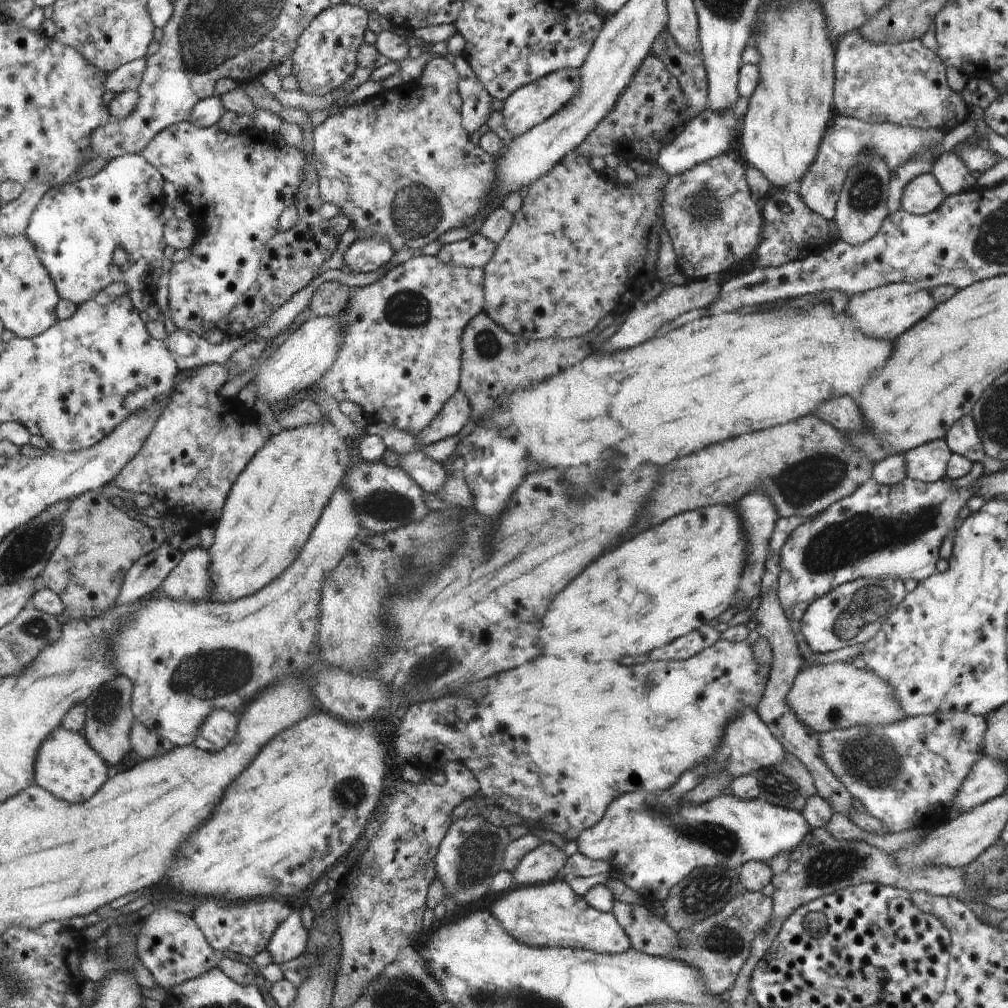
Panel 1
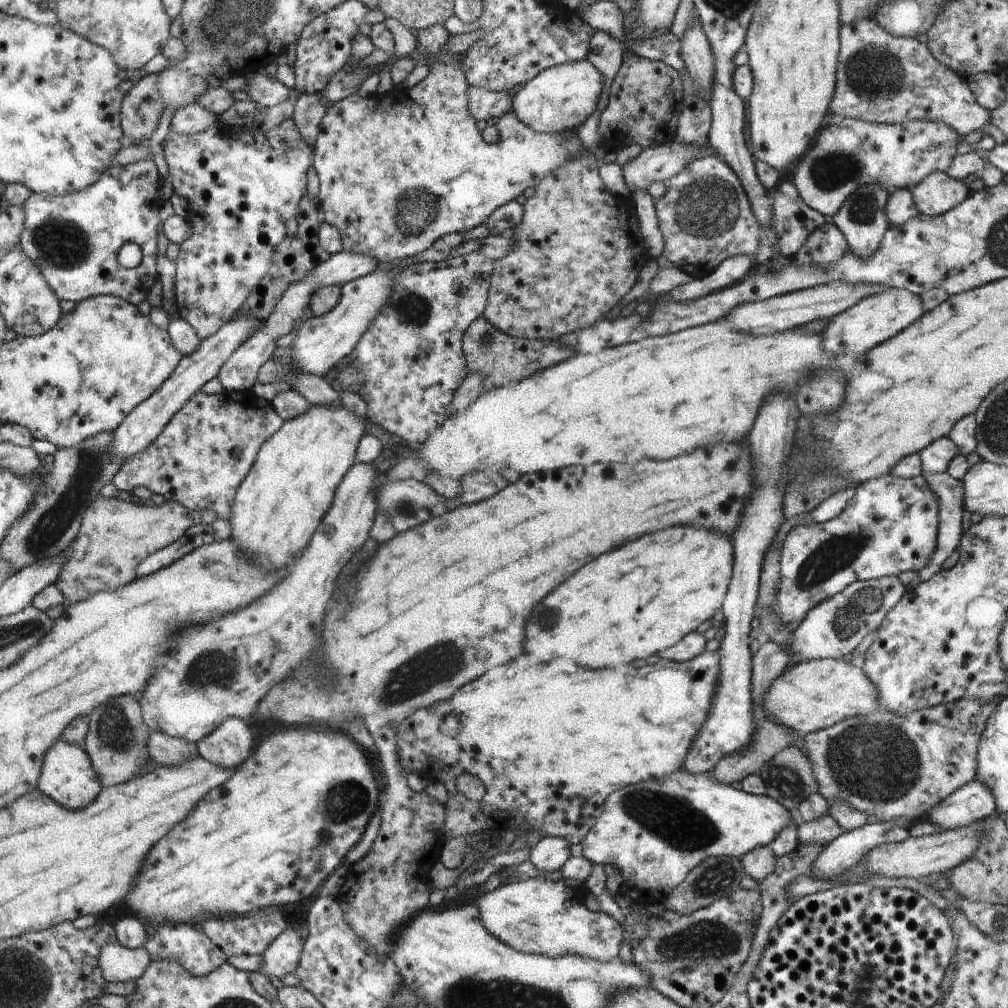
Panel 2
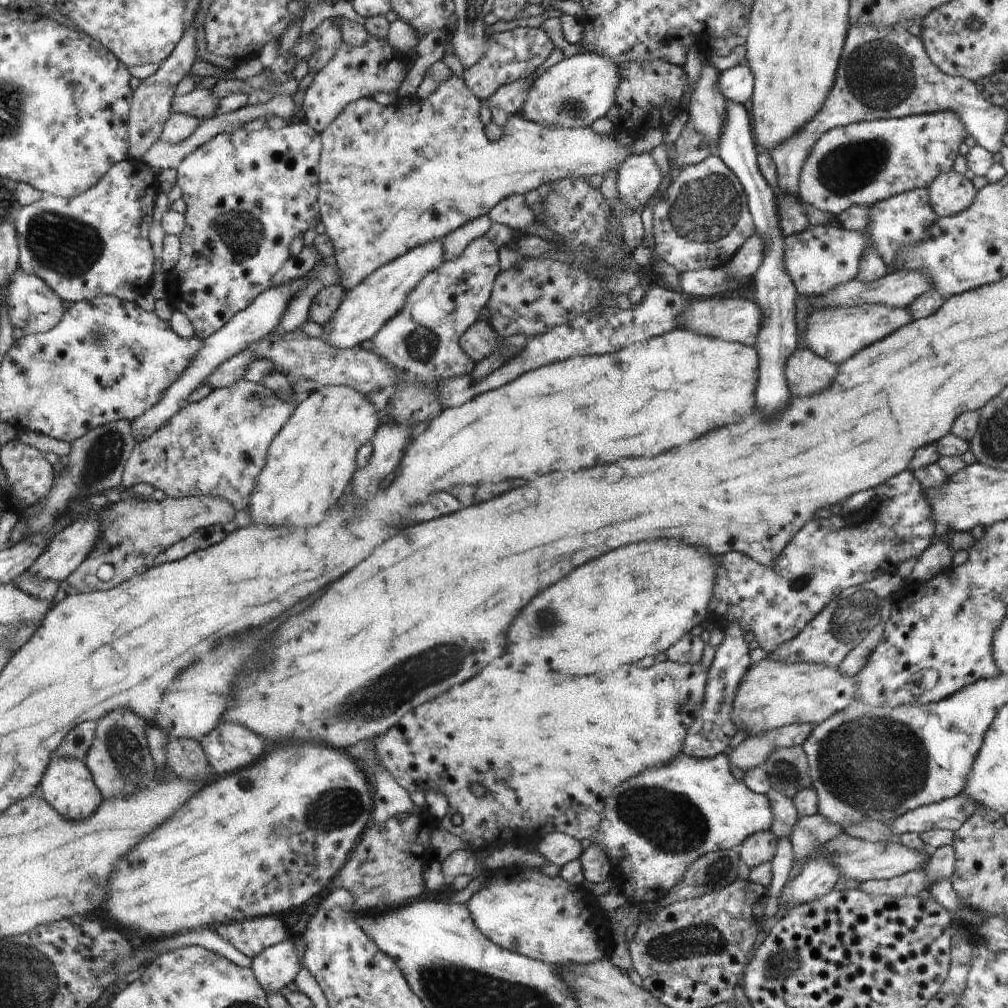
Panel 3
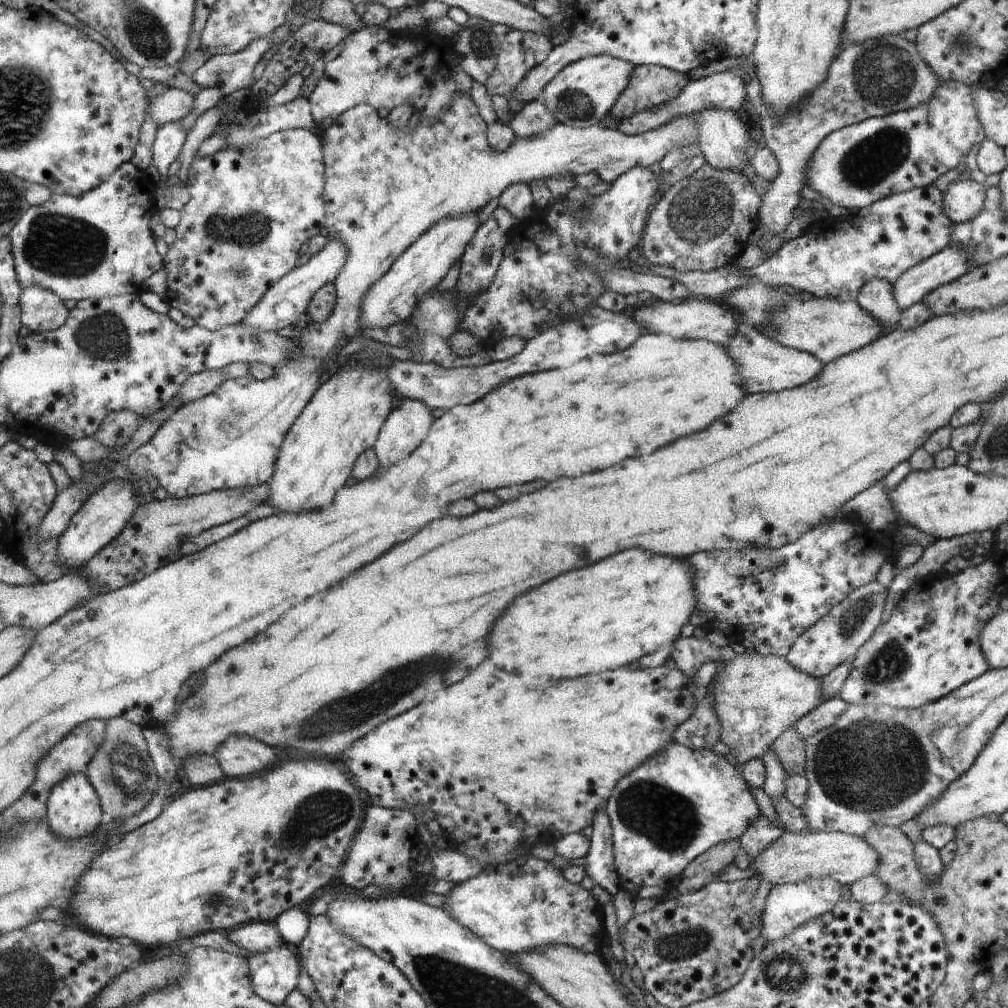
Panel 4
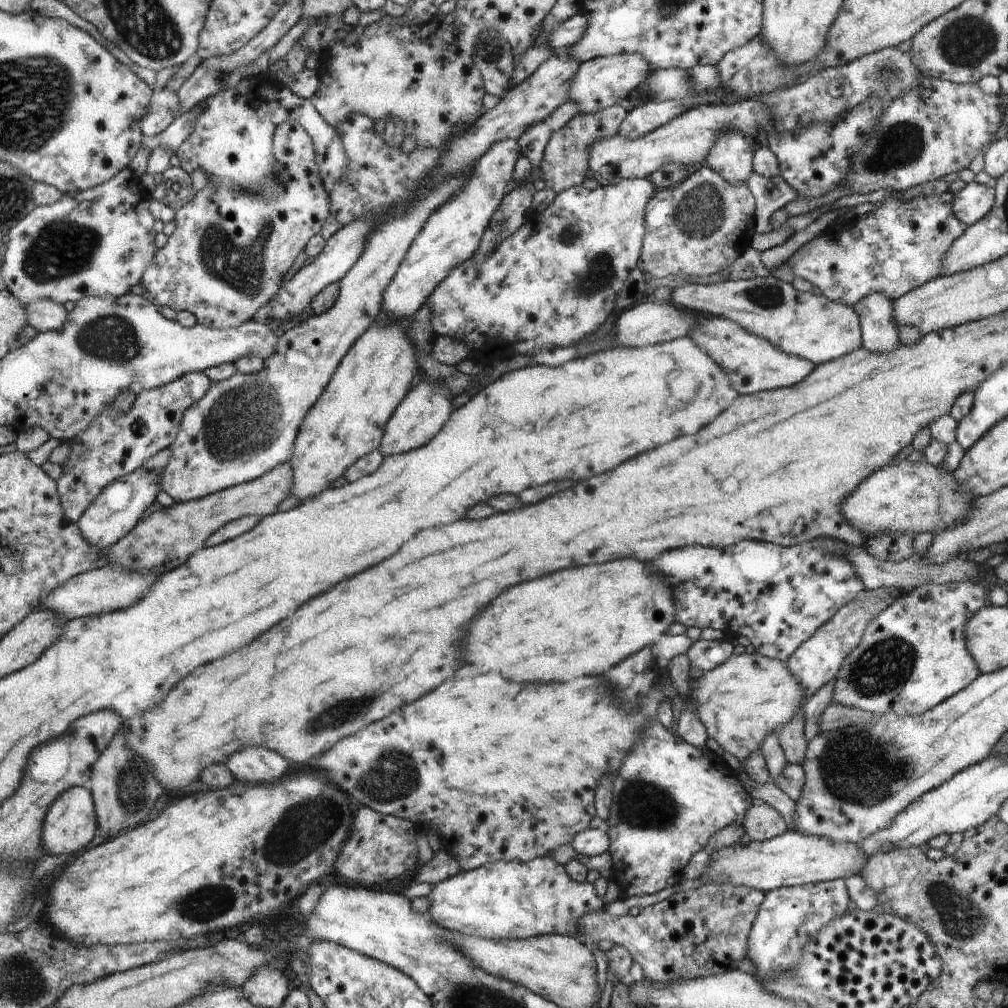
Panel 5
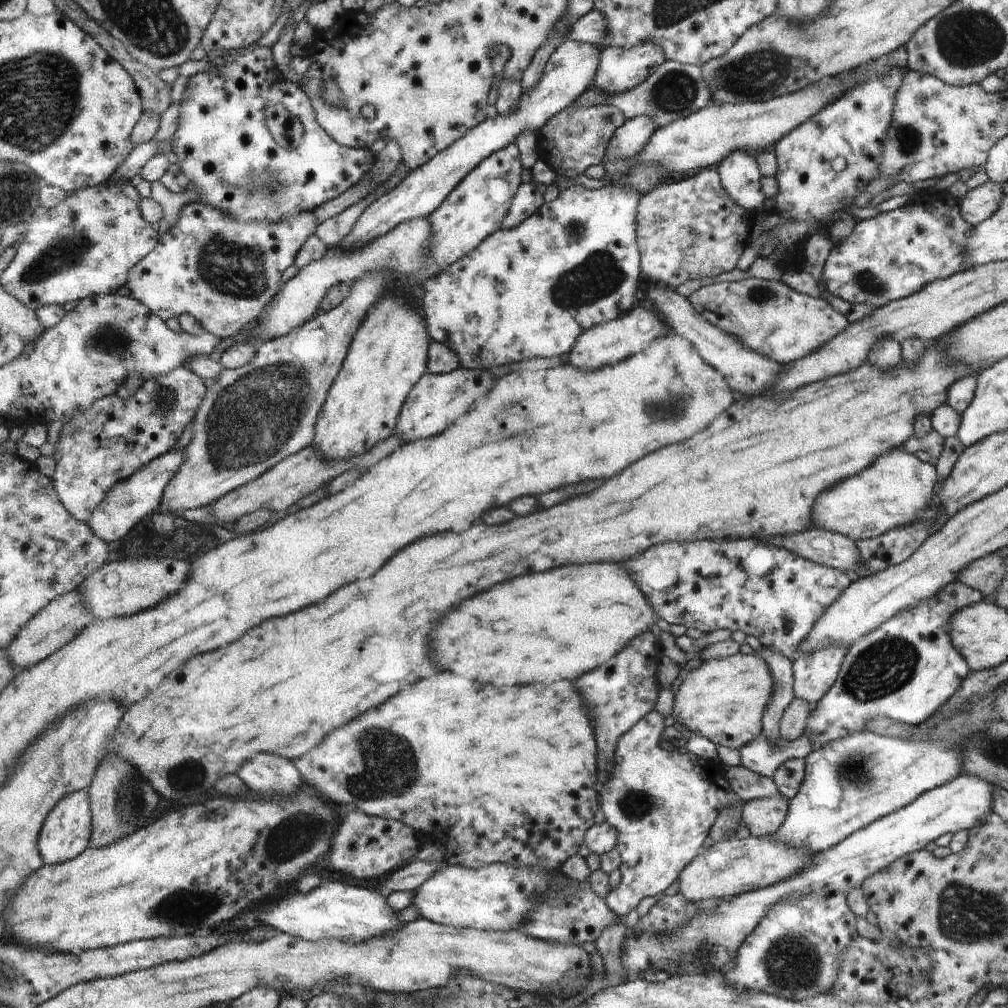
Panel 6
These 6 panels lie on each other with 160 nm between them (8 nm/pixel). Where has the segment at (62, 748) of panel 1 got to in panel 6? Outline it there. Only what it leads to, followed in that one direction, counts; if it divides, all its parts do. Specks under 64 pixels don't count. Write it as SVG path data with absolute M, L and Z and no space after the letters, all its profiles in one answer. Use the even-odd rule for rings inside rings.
M86 789L76 791L61 800L61 804L50 813L45 828L41 834L41 855L46 865L59 865L73 861L86 850L86 844L91 842L93 826L90 826L90 807L88 806L88 793Z

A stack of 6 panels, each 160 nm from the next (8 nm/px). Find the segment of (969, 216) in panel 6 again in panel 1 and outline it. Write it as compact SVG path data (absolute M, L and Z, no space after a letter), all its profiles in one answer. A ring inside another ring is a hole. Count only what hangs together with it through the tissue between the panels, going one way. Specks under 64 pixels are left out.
M930 172L913 178L906 186L901 206L913 215L932 213L944 204L948 195L942 190L941 183Z

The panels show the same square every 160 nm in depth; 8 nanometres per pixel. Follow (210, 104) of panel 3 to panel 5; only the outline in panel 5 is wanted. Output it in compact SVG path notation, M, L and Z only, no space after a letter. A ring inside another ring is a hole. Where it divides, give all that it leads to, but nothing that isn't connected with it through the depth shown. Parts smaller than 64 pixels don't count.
M154 88L148 105L148 114L140 120L141 133L145 139L160 134L179 114L177 93L166 88Z

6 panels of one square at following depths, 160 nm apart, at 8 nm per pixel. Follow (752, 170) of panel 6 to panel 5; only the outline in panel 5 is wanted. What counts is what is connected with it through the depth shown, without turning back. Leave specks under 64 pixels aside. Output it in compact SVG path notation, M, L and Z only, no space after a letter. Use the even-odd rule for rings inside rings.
M734 131L722 133L706 157L706 166L734 185L744 185L752 174L752 146Z

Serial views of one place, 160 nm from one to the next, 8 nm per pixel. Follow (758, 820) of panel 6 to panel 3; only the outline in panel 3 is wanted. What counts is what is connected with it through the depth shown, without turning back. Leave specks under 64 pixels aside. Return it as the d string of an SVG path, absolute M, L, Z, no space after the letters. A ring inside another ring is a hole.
M772 828L752 834L742 845L738 846L741 862L751 869L772 860L776 856L777 841Z

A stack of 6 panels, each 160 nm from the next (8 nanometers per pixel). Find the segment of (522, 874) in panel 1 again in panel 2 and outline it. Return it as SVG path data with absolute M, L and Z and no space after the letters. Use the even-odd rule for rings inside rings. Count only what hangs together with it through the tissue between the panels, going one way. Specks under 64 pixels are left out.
M556 836L542 838L529 852L529 861L540 872L561 870L571 857L568 840Z

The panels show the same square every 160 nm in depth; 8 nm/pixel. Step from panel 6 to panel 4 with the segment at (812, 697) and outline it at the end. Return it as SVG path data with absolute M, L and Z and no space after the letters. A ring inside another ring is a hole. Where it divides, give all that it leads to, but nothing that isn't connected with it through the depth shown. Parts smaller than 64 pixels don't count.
M876 580L850 591L824 618L797 638L796 644L785 656L788 662L799 671L820 680L832 673L838 665L850 663L884 621L888 596L889 590Z

